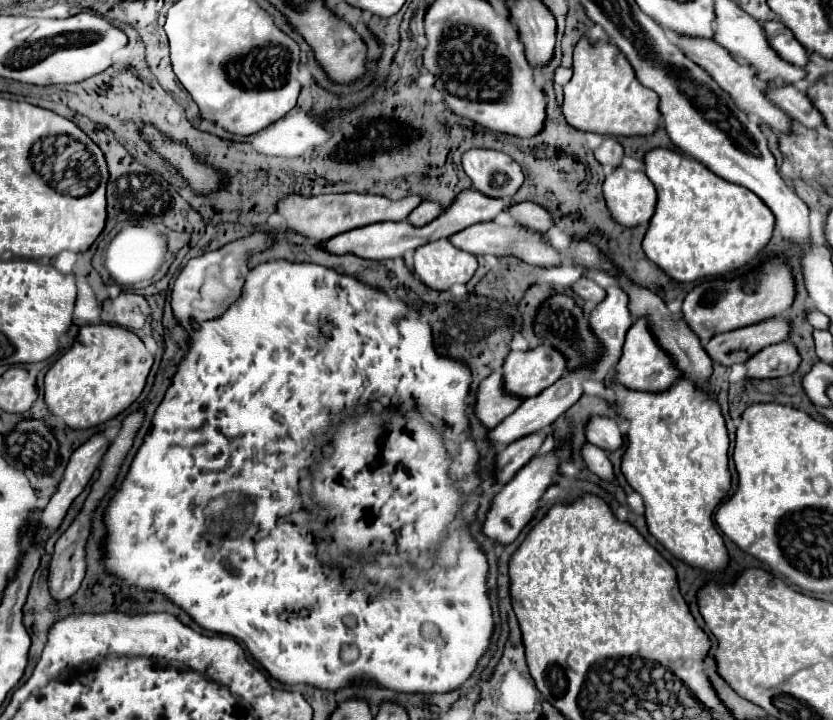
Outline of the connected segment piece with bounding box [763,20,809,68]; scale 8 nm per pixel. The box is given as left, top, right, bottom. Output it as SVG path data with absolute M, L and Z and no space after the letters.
M777 20L763 24L763 28L767 32L769 44L777 50L777 54L781 54L781 58L787 58L787 62L793 62L795 66L801 66L801 68L809 64L809 52L795 40L789 28L785 28Z

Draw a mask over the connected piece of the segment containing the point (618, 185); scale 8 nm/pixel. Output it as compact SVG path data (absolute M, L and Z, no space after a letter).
M623 166L611 170L603 182L603 196L611 218L625 228L647 224L655 212L657 194L645 172L629 172Z

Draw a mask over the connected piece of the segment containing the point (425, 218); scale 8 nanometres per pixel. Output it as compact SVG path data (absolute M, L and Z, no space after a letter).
M421 202L421 204L409 214L407 222L409 222L409 224L413 222L413 226L419 228L419 226L425 226L425 224L433 222L439 214L441 214L441 206L439 206L437 202Z

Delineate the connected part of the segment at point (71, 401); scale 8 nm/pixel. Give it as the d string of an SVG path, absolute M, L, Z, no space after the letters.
M87 324L79 328L81 342L75 342L69 352L65 352L45 374L45 402L49 410L59 416L67 426L91 428L103 424L123 410L127 410L143 392L147 374L153 366L153 356L147 352L145 344L127 328L111 324Z

